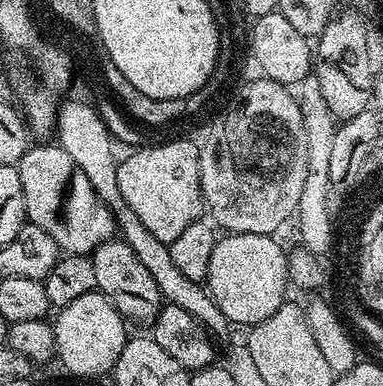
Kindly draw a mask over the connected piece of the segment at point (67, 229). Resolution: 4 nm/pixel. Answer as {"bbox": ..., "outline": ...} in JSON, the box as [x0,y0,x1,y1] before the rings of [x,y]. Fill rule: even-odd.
{"bbox":[17,144,115,254],"outline":[[[33,144],[17,161],[19,184],[23,184],[23,204],[26,219],[32,225],[43,228],[65,254],[88,254],[99,248],[99,244],[110,241],[115,234],[113,213],[91,188],[91,180],[67,156],[60,144]]]}

